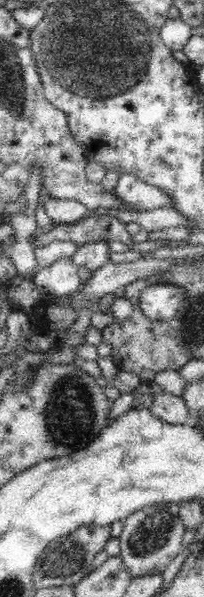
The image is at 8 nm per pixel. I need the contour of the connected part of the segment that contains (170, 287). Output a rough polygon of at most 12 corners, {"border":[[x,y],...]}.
{"border":[[151,284],[140,294],[141,311],[167,321],[184,308],[185,288]]}

